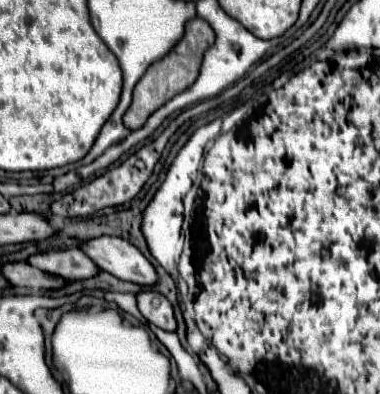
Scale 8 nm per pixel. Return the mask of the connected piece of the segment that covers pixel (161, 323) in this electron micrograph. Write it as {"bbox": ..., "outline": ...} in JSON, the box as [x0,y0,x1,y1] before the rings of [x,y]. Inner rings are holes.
{"bbox":[137,289,177,333],"outline":[[[147,289],[137,295],[137,303],[139,303],[141,315],[149,323],[153,323],[165,331],[171,331],[171,333],[177,331],[177,319],[173,313],[173,305],[161,293]]]}

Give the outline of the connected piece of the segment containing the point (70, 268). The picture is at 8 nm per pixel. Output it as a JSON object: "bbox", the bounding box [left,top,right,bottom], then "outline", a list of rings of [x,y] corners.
{"bbox":[29,249,101,281],"outline":[[[67,249],[67,251],[47,251],[47,253],[37,253],[29,257],[29,265],[53,273],[57,277],[65,277],[71,281],[83,281],[91,279],[101,269],[97,263],[93,263],[81,249]]]}

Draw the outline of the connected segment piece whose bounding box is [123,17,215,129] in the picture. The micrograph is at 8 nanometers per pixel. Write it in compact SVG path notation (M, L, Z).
M197 17L197 19L191 19L187 23L187 31L185 31L185 37L175 45L175 49L163 57L161 61L153 63L147 73L141 77L141 81L137 83L135 91L133 91L133 103L131 107L127 109L125 113L125 125L129 129L139 129L153 111L157 111L161 105L165 105L165 101L171 101L177 93L185 91L189 85L193 85L193 81L199 77L199 67L201 67L201 61L203 61L203 53L205 49L209 49L209 45L213 45L215 41L215 35L213 35L213 29L211 25Z

